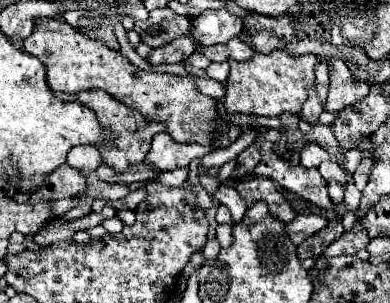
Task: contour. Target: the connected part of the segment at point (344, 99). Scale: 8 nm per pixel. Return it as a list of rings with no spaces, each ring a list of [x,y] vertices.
[[[330,61],[330,91],[324,105],[324,111],[338,113],[348,105],[354,105],[356,101],[364,99],[370,91],[370,85],[364,81],[354,81],[354,77],[348,77],[348,67],[342,61]]]

